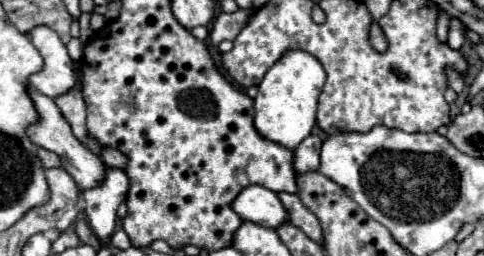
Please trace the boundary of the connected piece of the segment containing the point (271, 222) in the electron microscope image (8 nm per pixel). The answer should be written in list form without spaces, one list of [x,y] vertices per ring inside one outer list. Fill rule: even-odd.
[[[247,186],[231,202],[231,208],[241,220],[261,224],[265,228],[277,228],[287,220],[287,212],[279,202],[277,194],[265,186]]]

